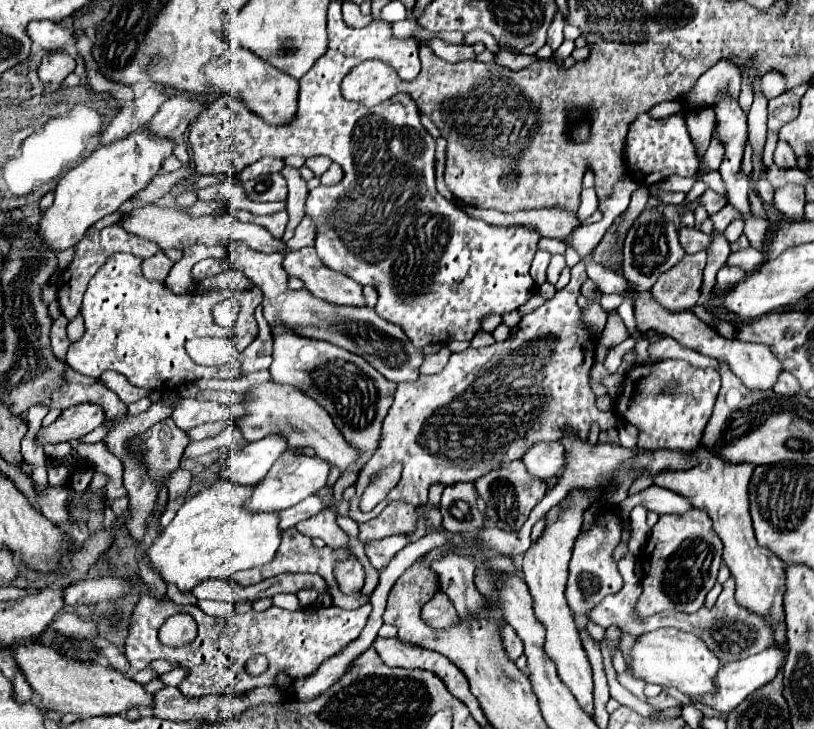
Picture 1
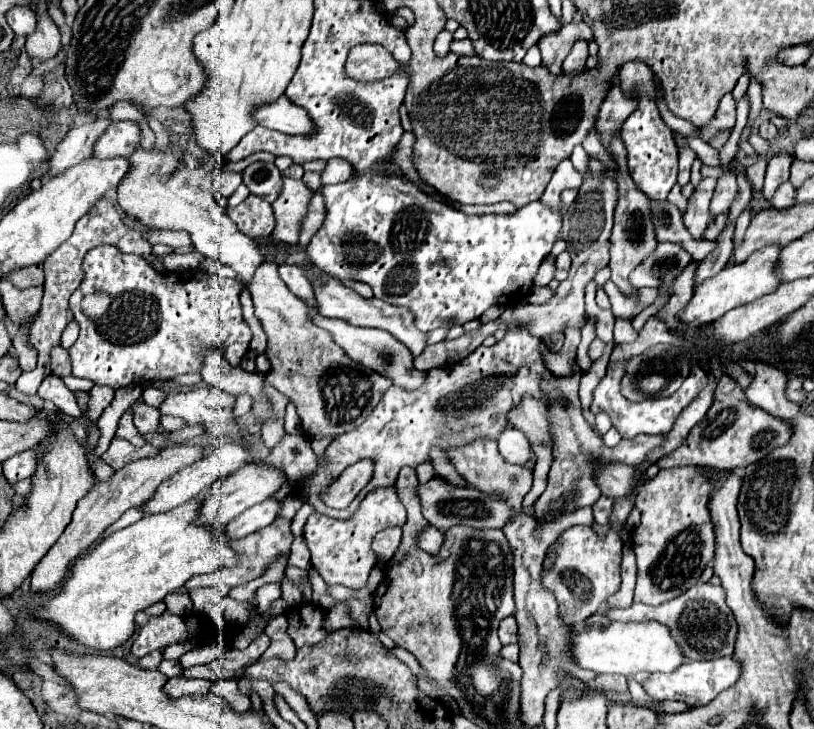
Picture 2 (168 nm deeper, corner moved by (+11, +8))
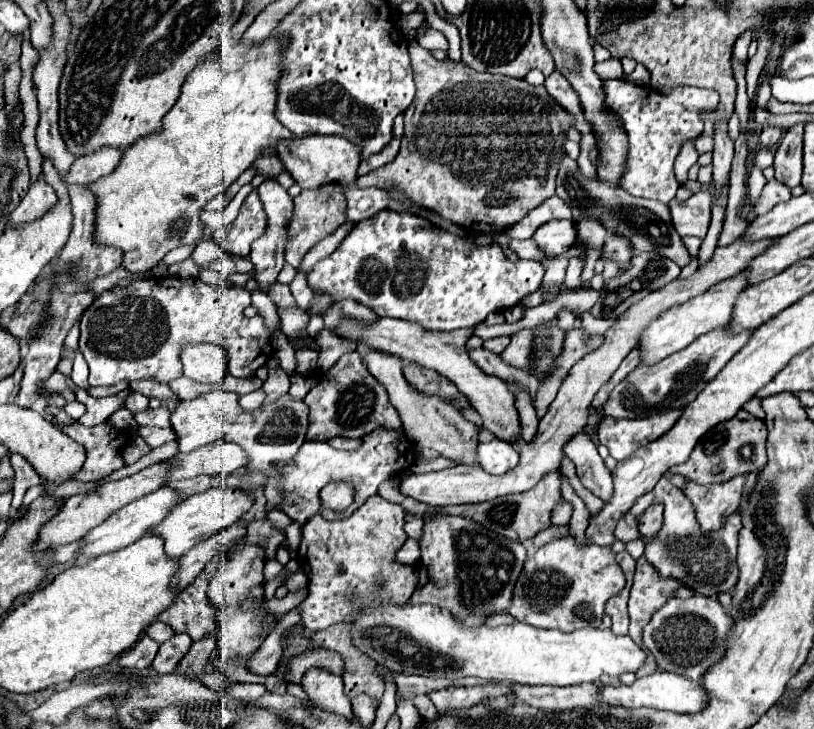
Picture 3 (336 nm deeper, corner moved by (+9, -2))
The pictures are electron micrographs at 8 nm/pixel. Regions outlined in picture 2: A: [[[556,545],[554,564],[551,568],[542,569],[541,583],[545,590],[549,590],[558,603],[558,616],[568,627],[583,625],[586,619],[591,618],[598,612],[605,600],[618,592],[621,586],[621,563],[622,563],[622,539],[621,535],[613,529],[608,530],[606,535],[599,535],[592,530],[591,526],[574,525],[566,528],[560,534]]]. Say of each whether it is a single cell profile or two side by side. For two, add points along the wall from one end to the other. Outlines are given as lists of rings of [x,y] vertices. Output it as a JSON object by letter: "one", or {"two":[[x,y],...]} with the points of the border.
{"A":"one"}

